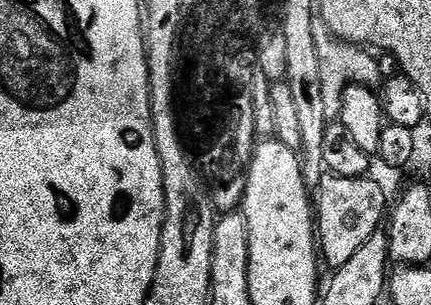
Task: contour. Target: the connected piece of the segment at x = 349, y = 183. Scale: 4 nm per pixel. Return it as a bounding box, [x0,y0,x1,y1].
[315,174,387,270]

